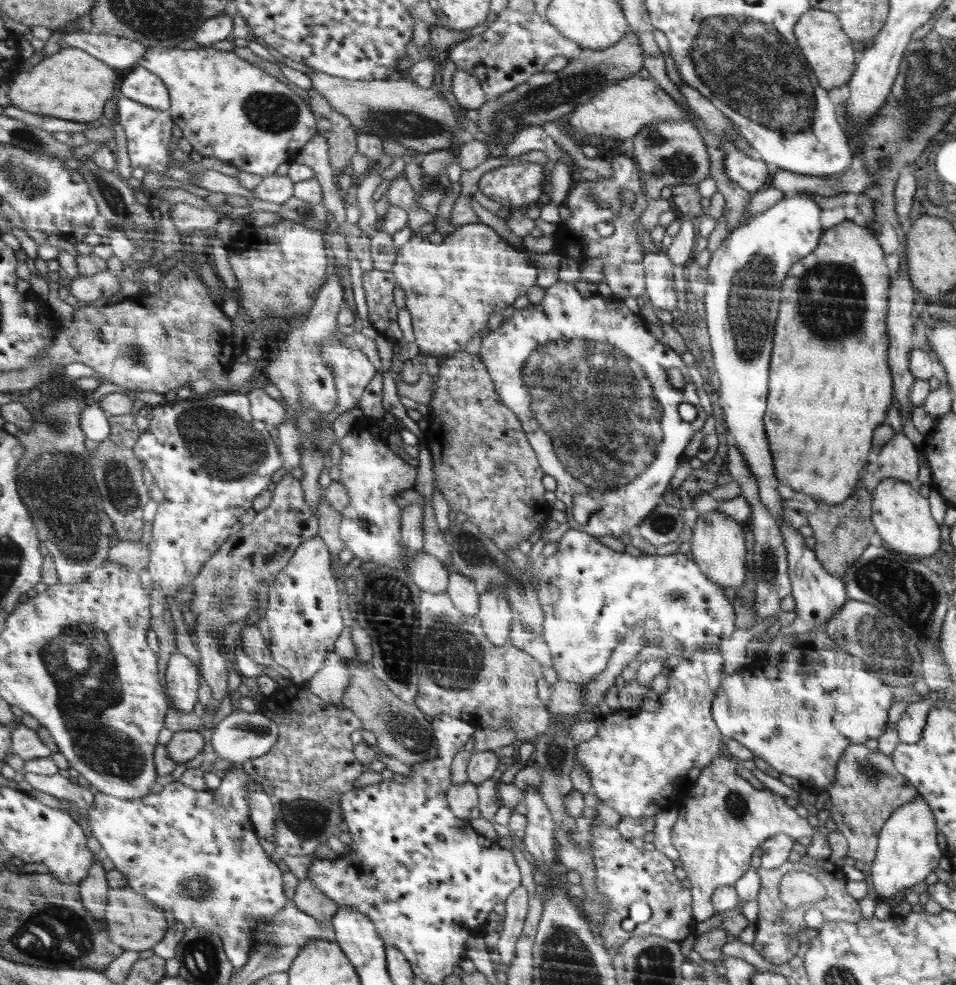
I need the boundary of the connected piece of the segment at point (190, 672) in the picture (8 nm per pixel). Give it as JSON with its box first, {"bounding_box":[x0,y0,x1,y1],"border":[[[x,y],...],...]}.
{"bounding_box":[165,649,200,713],"border":[[[178,649],[171,658],[165,680],[168,680],[166,692],[174,705],[183,713],[192,713],[200,690],[198,667]]]}

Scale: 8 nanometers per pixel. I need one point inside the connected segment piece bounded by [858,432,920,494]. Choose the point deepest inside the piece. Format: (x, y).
(897, 460)

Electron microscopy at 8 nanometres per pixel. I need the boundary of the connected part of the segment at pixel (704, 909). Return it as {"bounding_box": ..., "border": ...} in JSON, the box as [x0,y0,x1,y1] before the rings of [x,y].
{"bounding_box":[671,738,814,923],"border":[[[723,738],[723,755],[714,759],[709,766],[704,767],[692,788],[684,795],[684,802],[679,808],[678,819],[671,829],[671,841],[678,850],[682,862],[682,868],[688,874],[687,879],[691,882],[694,904],[693,913],[698,919],[698,923],[708,920],[716,914],[713,908],[712,896],[718,887],[733,885],[750,866],[752,852],[760,847],[765,840],[773,838],[774,835],[788,833],[792,838],[802,838],[802,836],[814,836],[814,828],[800,818],[794,808],[790,808],[782,795],[776,796],[771,790],[758,790],[754,788],[748,780],[736,773],[740,760],[736,758],[725,746],[727,739]]]}

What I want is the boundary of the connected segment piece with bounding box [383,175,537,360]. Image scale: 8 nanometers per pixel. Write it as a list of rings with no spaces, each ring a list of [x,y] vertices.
[[[404,175],[396,177],[383,196],[388,198],[391,205],[398,205],[407,210],[408,226],[413,230],[410,240],[398,250],[391,271],[394,273],[397,284],[400,284],[402,290],[405,290],[405,306],[410,311],[415,343],[426,360],[430,355],[435,356],[434,358],[438,360],[450,358],[452,354],[464,351],[466,342],[476,332],[486,328],[486,322],[492,312],[496,310],[503,312],[506,306],[512,305],[512,302],[519,296],[526,295],[530,288],[537,284],[537,269],[531,257],[522,250],[511,246],[492,227],[479,220],[458,226],[454,232],[445,235],[440,244],[430,244],[428,235],[426,237],[417,236],[416,230],[430,222],[431,214],[417,204],[416,194]]]

